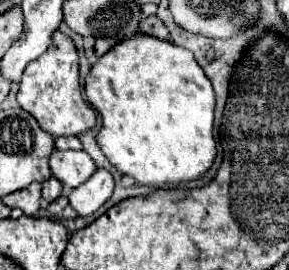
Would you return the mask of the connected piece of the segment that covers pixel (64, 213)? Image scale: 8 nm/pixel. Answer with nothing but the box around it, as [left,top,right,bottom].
[47,195,75,219]

